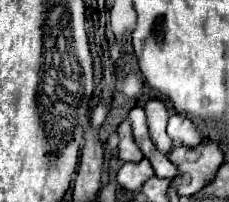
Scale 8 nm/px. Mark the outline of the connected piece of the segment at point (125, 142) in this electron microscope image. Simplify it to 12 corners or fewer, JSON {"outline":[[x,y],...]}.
{"outline":[[128,120],[120,124],[118,156],[122,162],[140,162],[144,154],[132,138]]}

